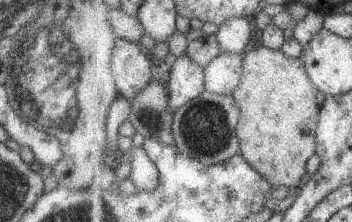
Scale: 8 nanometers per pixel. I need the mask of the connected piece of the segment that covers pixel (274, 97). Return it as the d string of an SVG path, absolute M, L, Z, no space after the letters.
M260 43L245 54L244 77L234 94L242 110L238 126L241 154L277 188L299 186L309 160L318 154L319 91L302 58L289 57L283 50Z

